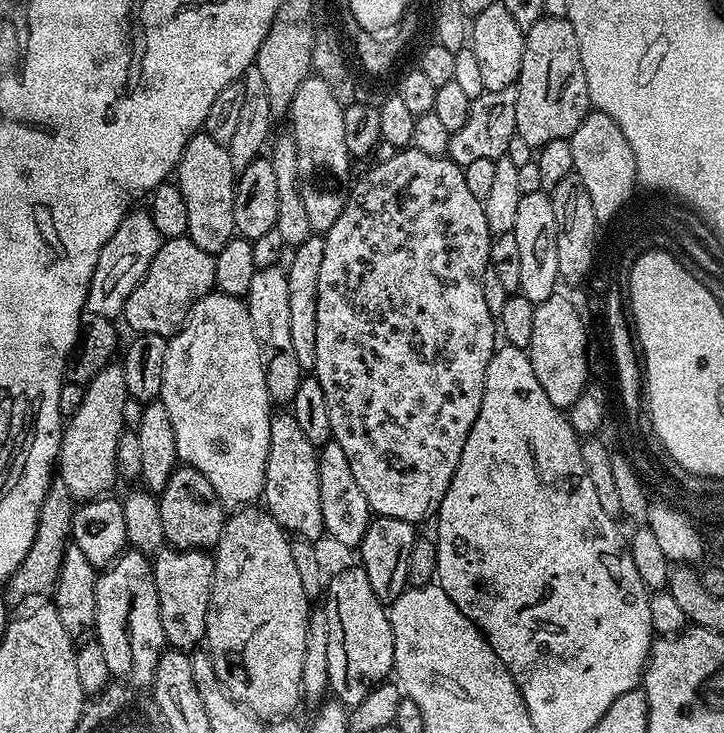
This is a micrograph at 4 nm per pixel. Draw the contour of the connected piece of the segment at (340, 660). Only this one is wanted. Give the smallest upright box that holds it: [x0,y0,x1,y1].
[324,566,394,706]

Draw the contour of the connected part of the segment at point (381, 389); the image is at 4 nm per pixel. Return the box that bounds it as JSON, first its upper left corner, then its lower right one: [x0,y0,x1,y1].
[314,146,498,526]

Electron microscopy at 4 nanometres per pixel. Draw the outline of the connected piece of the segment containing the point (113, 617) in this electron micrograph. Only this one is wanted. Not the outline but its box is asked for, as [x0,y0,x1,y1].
[94,551,166,690]

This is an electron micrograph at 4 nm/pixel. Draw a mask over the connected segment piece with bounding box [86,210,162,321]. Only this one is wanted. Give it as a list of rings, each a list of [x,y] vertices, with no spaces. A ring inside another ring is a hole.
[[[130,210],[124,215],[110,242],[102,246],[102,254],[98,254],[98,266],[94,270],[94,278],[88,291],[87,311],[113,321],[123,313],[126,298],[130,298],[134,286],[138,286],[138,282],[142,282],[142,278],[150,270],[150,262],[154,262],[154,254],[158,254],[162,243],[151,211],[136,211]]]

